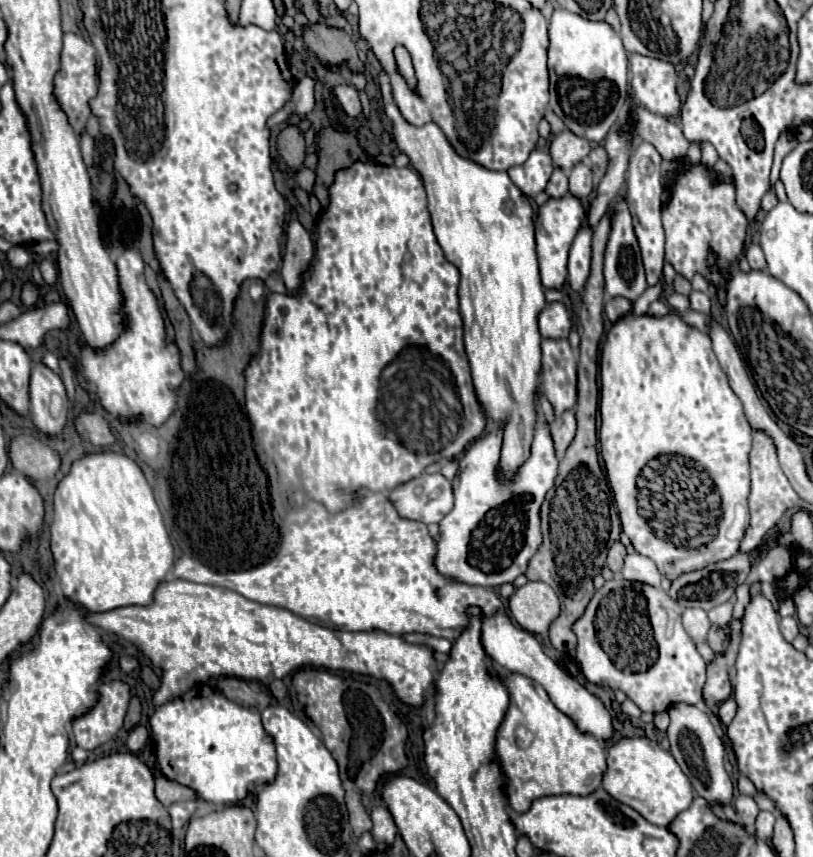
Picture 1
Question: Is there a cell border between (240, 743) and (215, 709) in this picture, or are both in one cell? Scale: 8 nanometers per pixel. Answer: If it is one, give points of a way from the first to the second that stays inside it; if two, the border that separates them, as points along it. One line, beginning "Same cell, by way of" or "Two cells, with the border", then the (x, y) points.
Same cell, by way of (218, 737)

